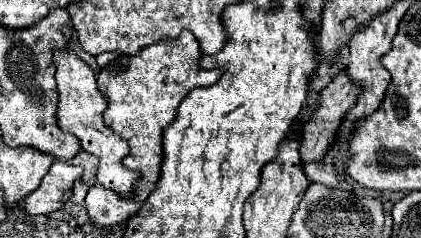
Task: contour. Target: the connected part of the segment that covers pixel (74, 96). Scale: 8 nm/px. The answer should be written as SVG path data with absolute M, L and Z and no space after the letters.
M67 48L55 50L53 60L55 60L55 68L57 68L55 80L57 80L57 90L59 90L59 110L57 110L59 126L65 132L75 134L85 152L99 158L99 168L97 168L99 184L103 184L109 190L117 190L123 196L131 196L133 182L139 178L139 174L127 170L121 164L123 156L129 154L129 146L121 136L113 134L113 130L109 130L103 122L103 110L105 110L107 102L105 102L105 96L97 88L95 72L77 54L69 52Z

